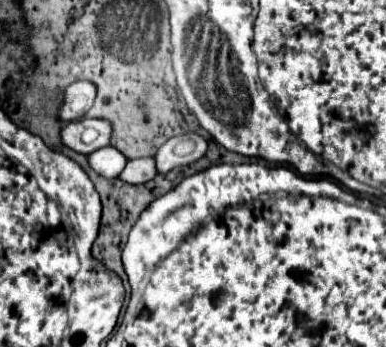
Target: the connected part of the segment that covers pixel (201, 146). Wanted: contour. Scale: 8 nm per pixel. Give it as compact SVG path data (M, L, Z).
M183 134L169 138L169 142L165 142L155 154L155 168L159 170L159 174L167 174L177 166L199 160L205 150L207 142L199 134Z

